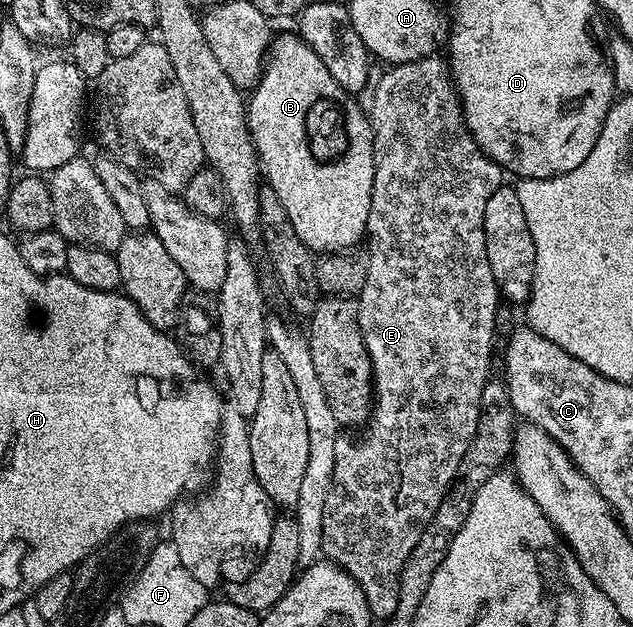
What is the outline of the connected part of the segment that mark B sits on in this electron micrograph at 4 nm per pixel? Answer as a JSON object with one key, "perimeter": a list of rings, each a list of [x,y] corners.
{"perimeter":[[[297,33],[282,34],[273,39],[269,46],[268,57],[265,60],[265,66],[262,68],[262,75],[257,85],[254,86],[252,93],[248,98],[246,107],[246,123],[250,129],[250,135],[254,141],[255,148],[258,149],[258,161],[260,163],[261,173],[268,181],[269,189],[276,192],[280,204],[284,204],[284,212],[288,212],[288,220],[292,220],[292,228],[296,228],[296,236],[307,246],[311,252],[317,252],[319,255],[337,254],[339,252],[349,251],[351,248],[363,241],[366,233],[366,221],[368,212],[372,204],[372,188],[374,187],[374,133],[370,127],[370,119],[367,111],[357,101],[355,95],[348,93],[336,80],[332,80],[332,72],[324,68],[324,60],[308,48],[308,44]]]}

